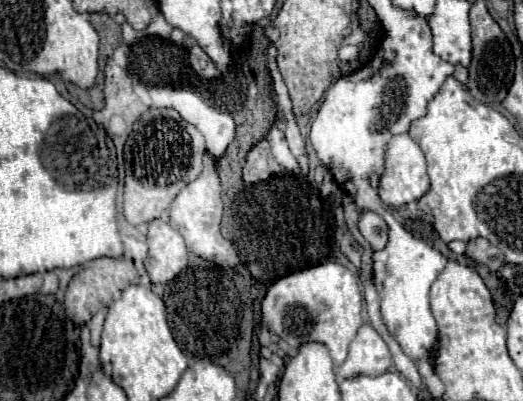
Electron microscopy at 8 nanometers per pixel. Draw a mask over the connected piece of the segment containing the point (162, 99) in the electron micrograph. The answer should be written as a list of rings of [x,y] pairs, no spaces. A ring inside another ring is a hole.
[[[153,87],[151,89],[153,107],[173,107],[185,121],[195,125],[205,141],[207,149],[213,157],[221,157],[227,145],[235,137],[235,123],[233,117],[224,109],[209,107],[197,91],[175,89],[175,87]]]

